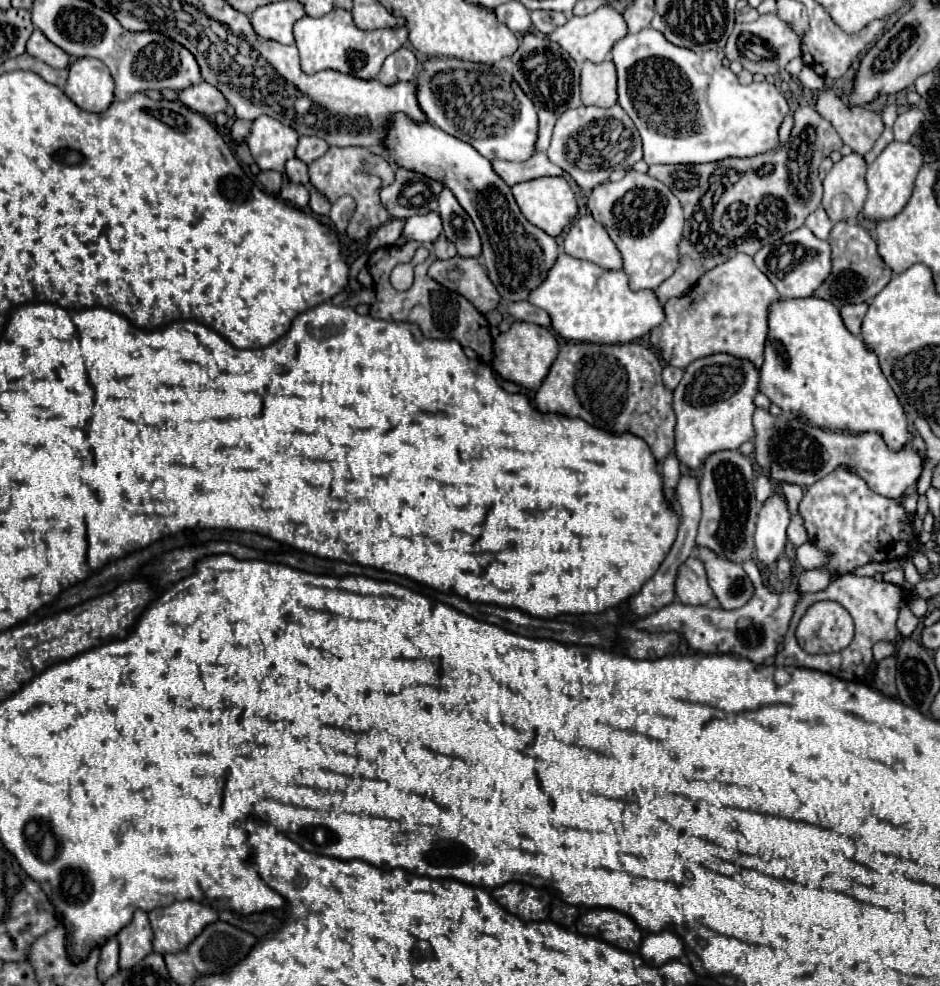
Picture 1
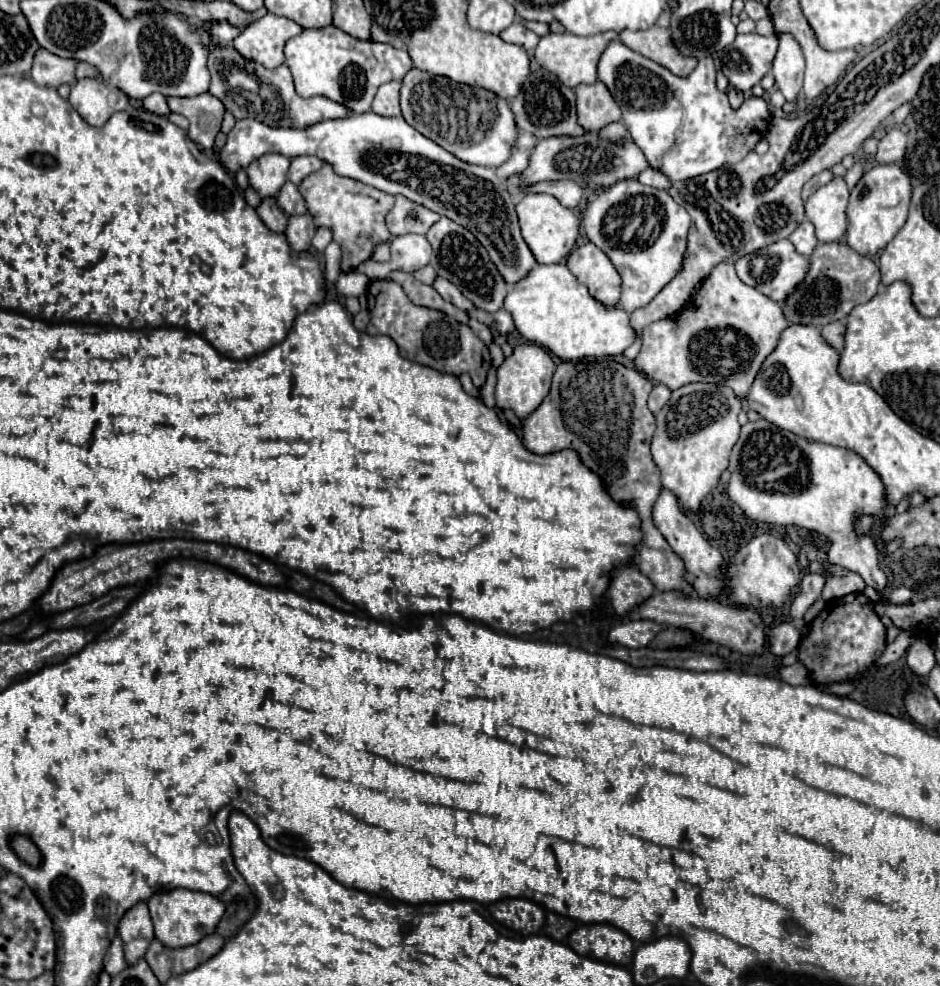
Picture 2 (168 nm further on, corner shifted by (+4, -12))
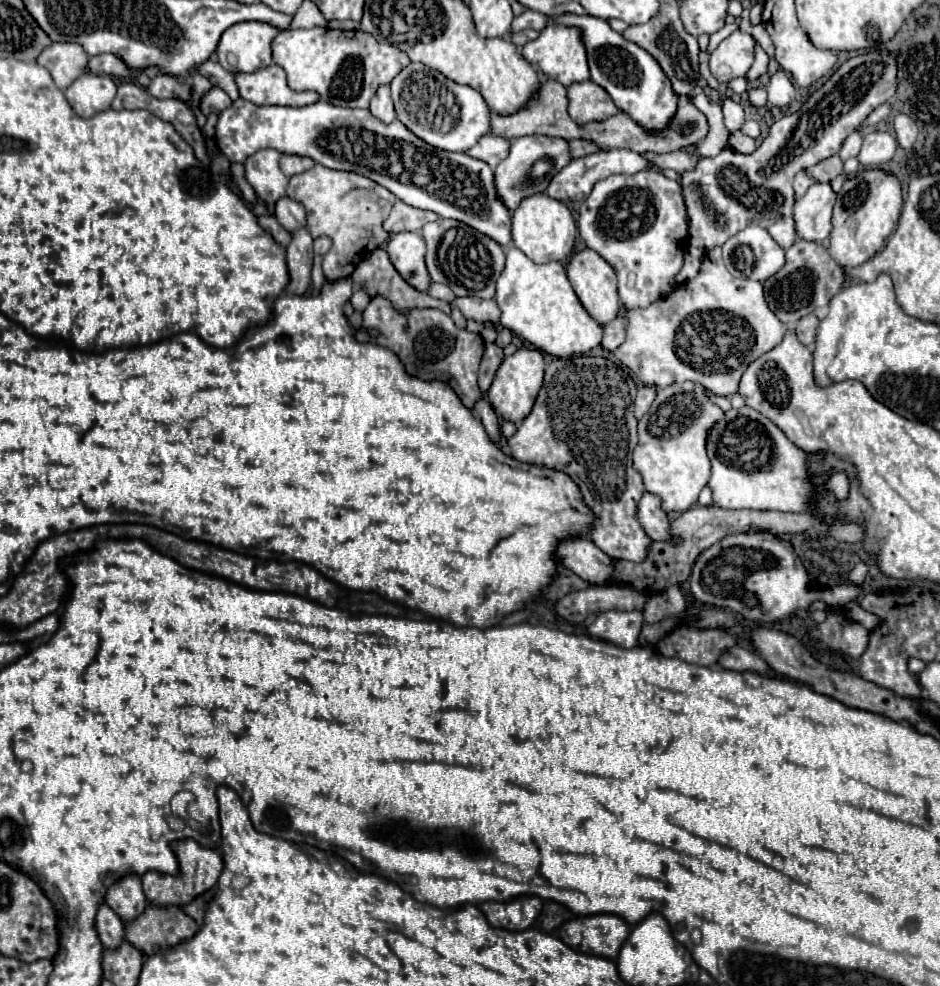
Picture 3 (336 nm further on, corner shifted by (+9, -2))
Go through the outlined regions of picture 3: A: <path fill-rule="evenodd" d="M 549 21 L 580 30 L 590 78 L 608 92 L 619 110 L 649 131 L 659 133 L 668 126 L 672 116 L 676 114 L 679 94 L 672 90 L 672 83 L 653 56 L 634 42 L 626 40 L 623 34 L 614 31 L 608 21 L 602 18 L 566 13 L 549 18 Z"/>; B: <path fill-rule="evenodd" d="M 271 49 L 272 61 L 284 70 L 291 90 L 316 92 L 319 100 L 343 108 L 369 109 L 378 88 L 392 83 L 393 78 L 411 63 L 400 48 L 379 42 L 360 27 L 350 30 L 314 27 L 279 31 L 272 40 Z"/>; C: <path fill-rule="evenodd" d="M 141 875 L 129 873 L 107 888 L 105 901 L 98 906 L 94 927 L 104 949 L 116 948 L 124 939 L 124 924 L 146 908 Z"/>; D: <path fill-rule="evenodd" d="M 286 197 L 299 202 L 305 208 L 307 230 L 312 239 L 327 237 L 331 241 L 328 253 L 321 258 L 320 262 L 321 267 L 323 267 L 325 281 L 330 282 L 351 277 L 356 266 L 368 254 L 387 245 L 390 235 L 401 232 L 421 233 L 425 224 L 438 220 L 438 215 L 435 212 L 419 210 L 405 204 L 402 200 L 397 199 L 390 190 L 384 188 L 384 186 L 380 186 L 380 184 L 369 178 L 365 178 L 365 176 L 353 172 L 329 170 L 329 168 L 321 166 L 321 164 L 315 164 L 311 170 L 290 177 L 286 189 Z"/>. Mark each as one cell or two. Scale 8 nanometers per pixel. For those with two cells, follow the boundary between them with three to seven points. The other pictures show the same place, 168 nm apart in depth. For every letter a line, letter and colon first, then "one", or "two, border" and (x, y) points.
A: one
B: one
C: two, border (104, 901), (113, 911), (123, 921)
D: two, border (397, 199), (382, 225), (390, 234)

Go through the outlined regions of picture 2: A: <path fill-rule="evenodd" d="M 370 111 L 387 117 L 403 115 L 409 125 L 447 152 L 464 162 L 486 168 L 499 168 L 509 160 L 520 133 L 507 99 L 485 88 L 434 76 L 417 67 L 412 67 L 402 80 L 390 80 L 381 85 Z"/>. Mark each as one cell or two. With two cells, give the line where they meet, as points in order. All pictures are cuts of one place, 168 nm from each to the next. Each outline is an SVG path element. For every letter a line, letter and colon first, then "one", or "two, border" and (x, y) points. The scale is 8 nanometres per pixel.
A: two, border (402, 80), (399, 90), (399, 106), (402, 114)

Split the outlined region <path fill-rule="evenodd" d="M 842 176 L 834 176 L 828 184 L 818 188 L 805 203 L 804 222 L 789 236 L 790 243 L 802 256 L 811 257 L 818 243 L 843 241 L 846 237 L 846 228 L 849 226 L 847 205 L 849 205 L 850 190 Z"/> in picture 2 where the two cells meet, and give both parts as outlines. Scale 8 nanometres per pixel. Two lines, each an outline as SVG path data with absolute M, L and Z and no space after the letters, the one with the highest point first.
M834 176L805 203L806 219L813 224L818 243L843 241L849 226L847 205L850 190L842 176Z
M805 219L804 222L797 227L795 231L788 238L790 243L797 249L802 256L811 257L814 248L817 247L818 238L815 235L815 228L813 224L809 223L809 219Z

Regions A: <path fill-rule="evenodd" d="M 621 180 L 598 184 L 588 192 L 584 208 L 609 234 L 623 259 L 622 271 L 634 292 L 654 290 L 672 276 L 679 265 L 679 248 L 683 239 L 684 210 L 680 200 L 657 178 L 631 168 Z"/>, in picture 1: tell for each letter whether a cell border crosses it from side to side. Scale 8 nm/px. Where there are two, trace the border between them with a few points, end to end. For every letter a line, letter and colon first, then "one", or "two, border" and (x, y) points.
A: one

